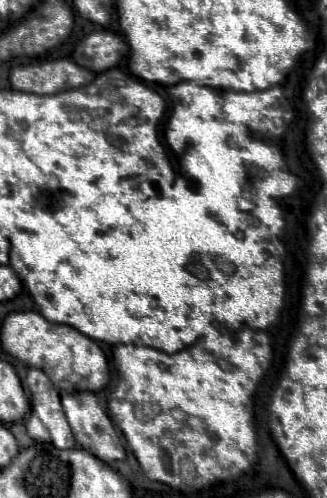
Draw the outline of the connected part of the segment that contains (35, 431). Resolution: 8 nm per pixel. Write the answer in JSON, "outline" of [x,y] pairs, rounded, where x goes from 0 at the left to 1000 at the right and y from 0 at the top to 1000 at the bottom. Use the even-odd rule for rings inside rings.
{"outline":[[[95,833],[95,837],[89,837],[89,845],[83,845],[83,869],[89,869],[107,886],[156,886],[144,857],[125,849],[125,841],[119,841],[113,833]]]}

